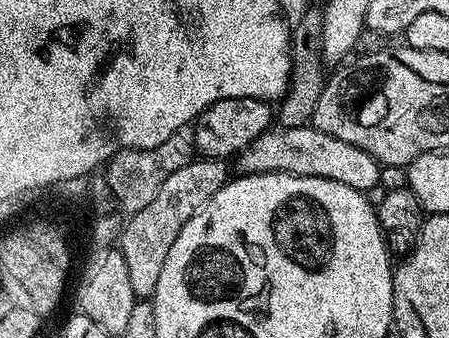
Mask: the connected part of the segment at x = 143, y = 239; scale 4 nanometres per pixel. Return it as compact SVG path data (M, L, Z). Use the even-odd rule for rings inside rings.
M193 158L189 164L174 171L162 183L154 198L142 210L127 217L118 243L122 258L126 258L126 270L130 273L130 286L137 300L151 300L158 290L158 278L162 266L166 266L166 254L174 246L174 238L182 234L182 226L202 210L202 206L223 184L228 183L230 173L223 159Z

